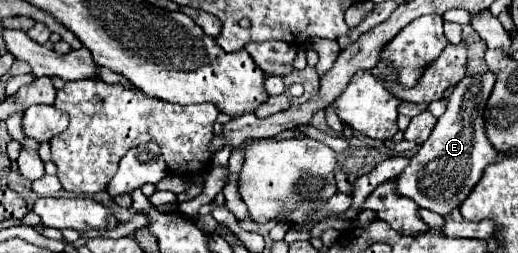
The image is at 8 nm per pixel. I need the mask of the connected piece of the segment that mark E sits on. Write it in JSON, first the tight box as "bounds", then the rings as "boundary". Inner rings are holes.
{"bounds":[394,71,498,217],"boundary":[[[492,71],[460,79],[460,83],[448,97],[444,115],[432,129],[432,135],[422,143],[420,151],[410,159],[410,165],[394,179],[396,195],[408,197],[416,201],[420,207],[430,209],[442,217],[448,215],[452,209],[456,209],[464,201],[464,197],[468,197],[478,177],[482,175],[484,167],[490,165],[492,161],[498,161],[498,153],[484,137],[484,121],[482,121],[482,113],[490,97],[490,91],[494,87],[494,81],[496,75]]]}

